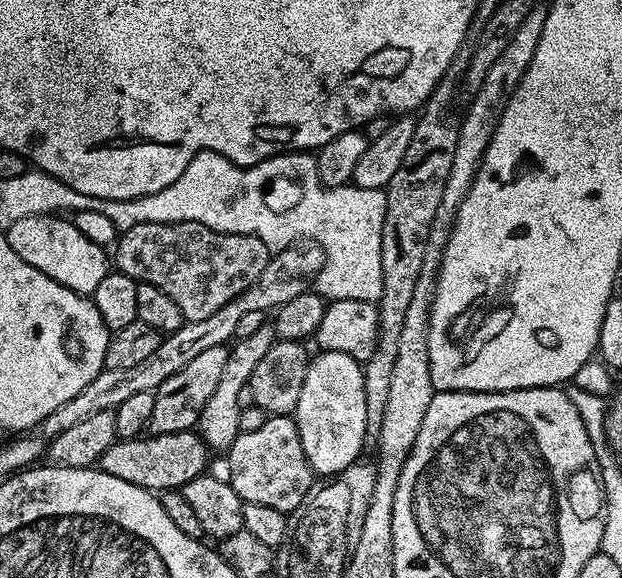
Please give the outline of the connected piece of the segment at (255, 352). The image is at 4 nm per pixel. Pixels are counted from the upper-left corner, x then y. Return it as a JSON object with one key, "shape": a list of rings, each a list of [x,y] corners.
{"shape":[[[265,321],[262,329],[257,329],[255,333],[250,333],[250,337],[236,339],[231,344],[228,356],[226,357],[226,369],[223,370],[222,377],[219,378],[218,385],[214,388],[214,393],[206,402],[202,409],[198,424],[198,434],[213,452],[227,452],[232,446],[236,436],[240,434],[240,413],[237,396],[238,389],[241,389],[250,381],[254,369],[258,366],[258,361],[270,353],[270,349],[278,342],[275,326],[271,322]]]}

